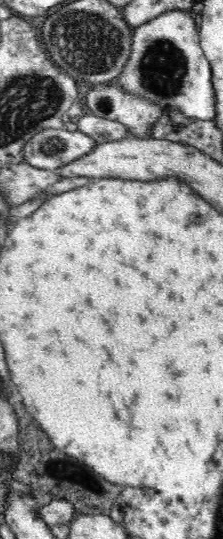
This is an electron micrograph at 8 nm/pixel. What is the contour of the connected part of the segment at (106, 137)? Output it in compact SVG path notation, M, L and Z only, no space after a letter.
M78 111L73 114L73 118L78 125L78 130L96 140L97 143L110 143L110 141L130 137L129 129L117 121L94 114L80 114Z

